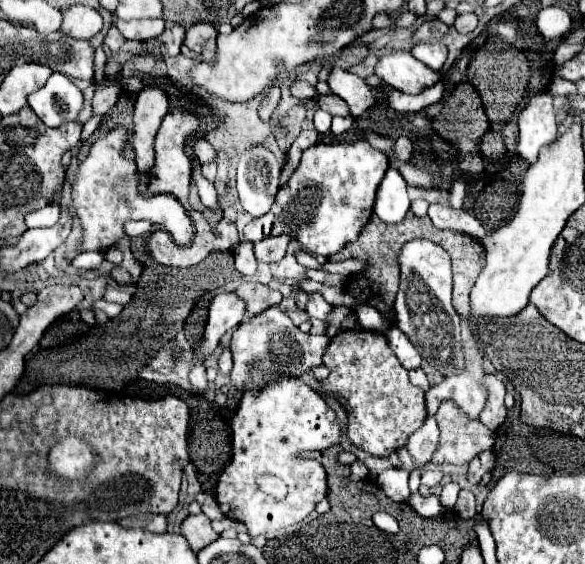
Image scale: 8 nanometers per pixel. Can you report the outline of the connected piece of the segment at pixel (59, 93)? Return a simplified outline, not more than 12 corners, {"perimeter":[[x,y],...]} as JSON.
{"perimeter":[[52,74],[28,106],[48,126],[76,120],[82,92]]}

